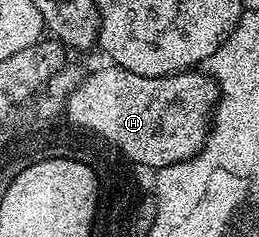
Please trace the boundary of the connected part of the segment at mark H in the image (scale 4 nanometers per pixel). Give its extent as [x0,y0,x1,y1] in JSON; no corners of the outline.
[65,63,218,155]

